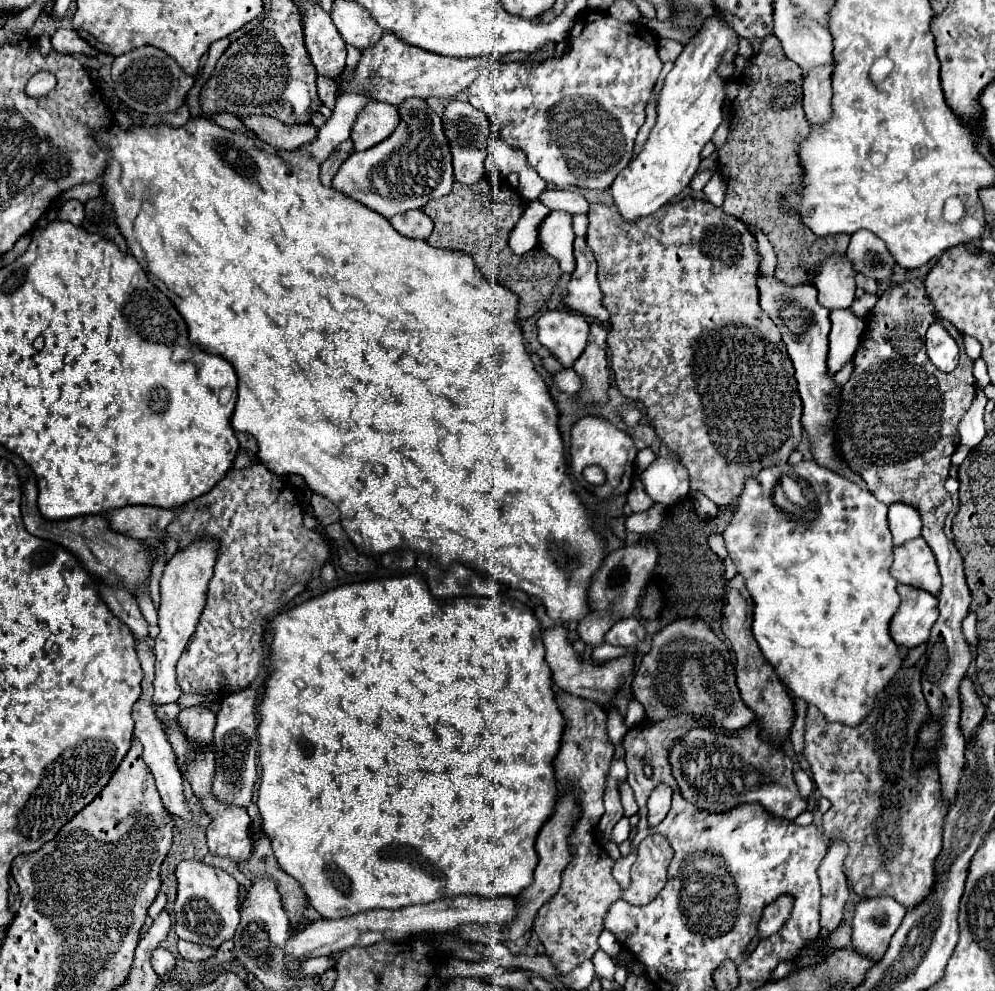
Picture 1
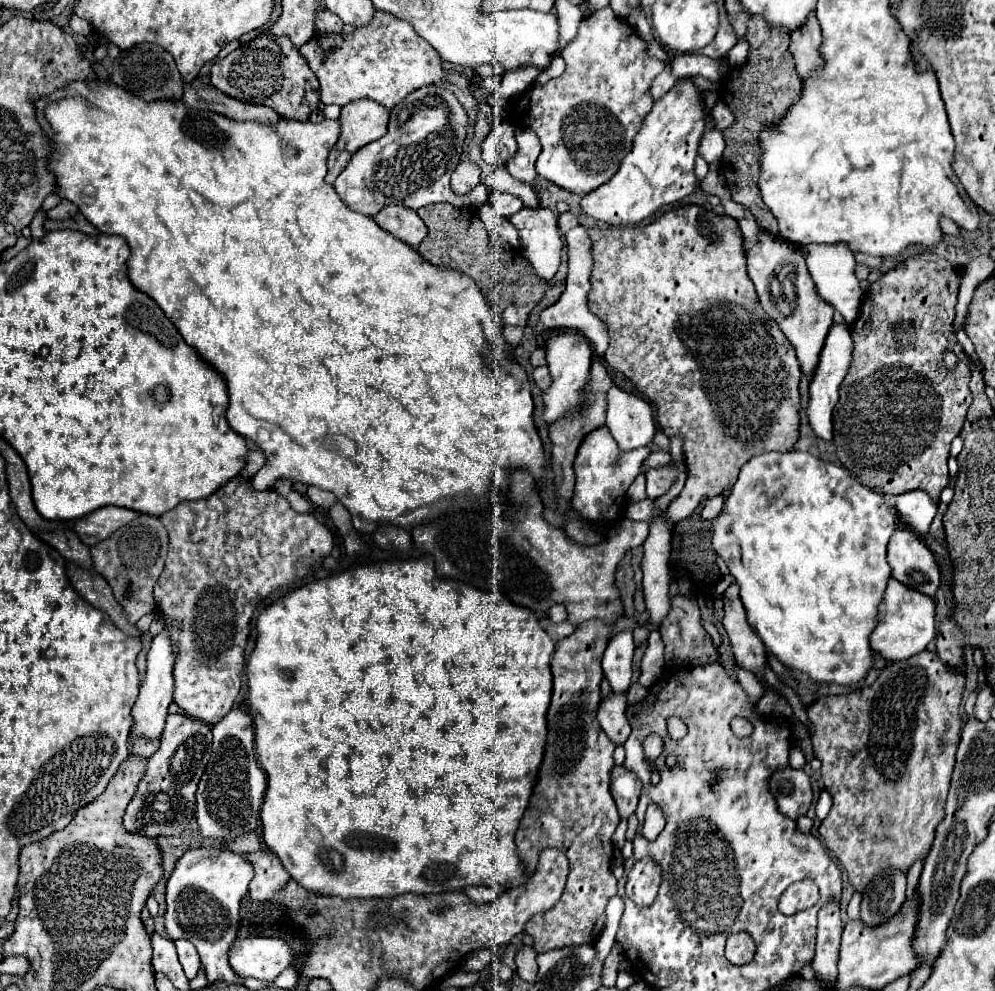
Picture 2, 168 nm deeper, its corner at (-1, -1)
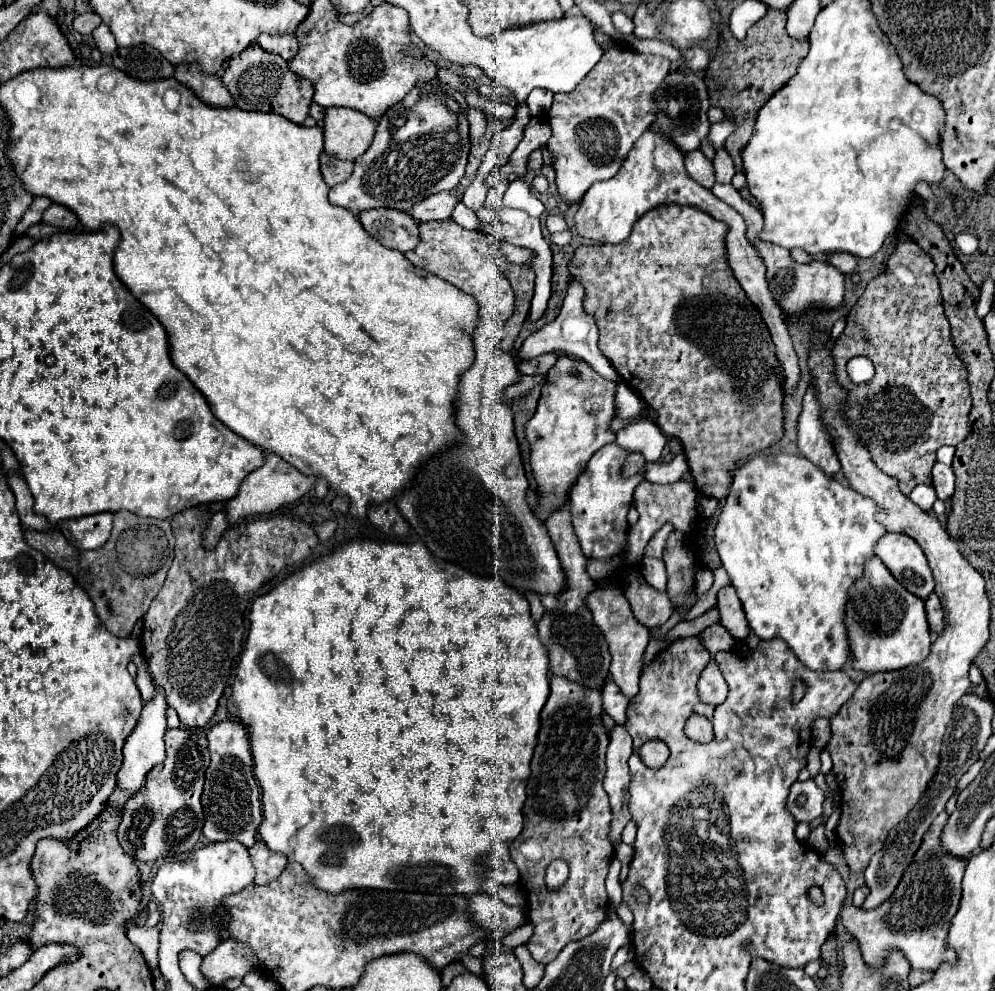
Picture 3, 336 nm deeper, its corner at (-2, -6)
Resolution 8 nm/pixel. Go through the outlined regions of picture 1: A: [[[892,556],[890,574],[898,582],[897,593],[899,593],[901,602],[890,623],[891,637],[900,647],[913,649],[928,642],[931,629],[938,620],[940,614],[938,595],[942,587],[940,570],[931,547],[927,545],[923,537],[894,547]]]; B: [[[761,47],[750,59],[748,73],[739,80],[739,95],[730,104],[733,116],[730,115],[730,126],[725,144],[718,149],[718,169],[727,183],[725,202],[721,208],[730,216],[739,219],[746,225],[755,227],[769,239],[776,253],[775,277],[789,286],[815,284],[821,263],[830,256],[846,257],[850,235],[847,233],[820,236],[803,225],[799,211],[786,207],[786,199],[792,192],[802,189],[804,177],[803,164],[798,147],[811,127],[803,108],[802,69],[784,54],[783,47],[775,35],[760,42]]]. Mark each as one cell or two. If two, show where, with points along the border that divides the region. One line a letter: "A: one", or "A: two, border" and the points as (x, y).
A: two, border (898, 584), (913, 585), (937, 597)
B: one

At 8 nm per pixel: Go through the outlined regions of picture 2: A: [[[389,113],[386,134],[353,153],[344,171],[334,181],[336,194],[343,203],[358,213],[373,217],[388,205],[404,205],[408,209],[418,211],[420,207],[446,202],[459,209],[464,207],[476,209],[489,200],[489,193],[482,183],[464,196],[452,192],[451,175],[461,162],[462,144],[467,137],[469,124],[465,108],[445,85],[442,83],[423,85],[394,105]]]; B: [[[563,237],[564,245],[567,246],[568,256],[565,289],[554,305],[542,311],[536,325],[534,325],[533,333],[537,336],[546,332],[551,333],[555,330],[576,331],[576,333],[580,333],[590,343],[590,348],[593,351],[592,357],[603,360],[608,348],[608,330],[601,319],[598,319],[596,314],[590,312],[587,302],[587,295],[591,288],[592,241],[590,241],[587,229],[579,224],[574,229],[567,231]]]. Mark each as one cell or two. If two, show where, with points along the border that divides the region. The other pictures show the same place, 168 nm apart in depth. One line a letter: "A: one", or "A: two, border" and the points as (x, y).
A: one
B: one

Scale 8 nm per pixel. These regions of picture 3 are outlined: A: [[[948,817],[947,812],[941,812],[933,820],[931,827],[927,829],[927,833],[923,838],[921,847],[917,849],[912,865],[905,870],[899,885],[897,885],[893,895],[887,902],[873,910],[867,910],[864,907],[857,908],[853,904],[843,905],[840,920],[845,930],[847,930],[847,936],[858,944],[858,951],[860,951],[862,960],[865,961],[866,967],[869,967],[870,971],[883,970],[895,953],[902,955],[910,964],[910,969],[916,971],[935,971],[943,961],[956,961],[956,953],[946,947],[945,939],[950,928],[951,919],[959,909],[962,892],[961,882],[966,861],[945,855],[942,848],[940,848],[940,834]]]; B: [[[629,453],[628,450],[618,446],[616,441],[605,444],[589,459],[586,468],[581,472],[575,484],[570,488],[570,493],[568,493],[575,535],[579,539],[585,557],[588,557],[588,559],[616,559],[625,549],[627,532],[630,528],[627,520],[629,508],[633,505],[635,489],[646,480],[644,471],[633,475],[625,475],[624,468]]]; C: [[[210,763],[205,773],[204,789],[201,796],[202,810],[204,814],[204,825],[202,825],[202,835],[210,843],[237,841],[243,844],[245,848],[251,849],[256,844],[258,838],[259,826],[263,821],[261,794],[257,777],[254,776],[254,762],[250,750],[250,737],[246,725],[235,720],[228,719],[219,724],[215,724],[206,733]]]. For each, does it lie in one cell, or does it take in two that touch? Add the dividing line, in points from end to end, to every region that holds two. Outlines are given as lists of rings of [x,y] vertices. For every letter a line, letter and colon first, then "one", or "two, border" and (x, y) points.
A: one
B: one
C: one

